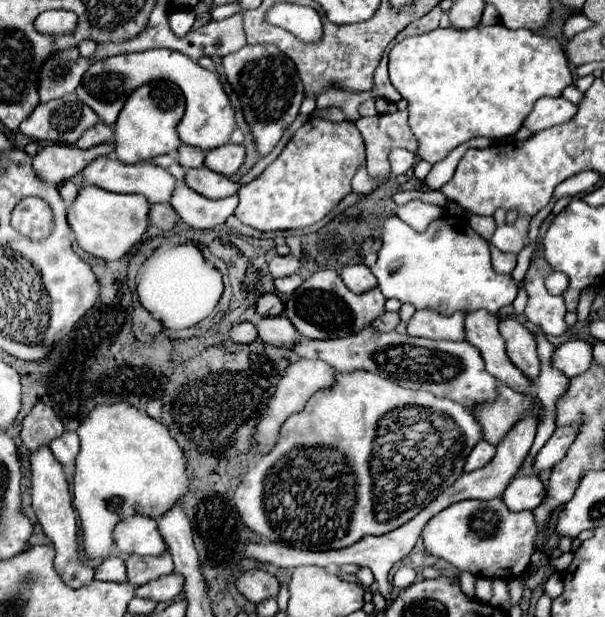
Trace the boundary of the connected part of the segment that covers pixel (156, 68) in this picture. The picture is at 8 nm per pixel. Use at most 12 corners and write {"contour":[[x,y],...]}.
{"contour":[[180,51],[122,53],[90,65],[78,97],[114,125],[138,81],[186,99],[182,143],[230,143],[234,107],[220,75]]}

